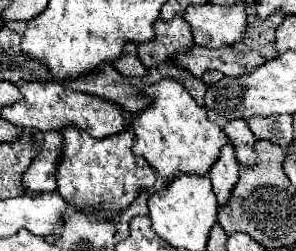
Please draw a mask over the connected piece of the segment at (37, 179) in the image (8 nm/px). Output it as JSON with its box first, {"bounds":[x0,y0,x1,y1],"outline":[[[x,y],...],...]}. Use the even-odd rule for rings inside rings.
{"bounds":[22,131,62,193],"outline":[[[48,131],[44,135],[44,147],[40,155],[22,173],[22,183],[27,193],[56,191],[56,163],[60,159],[62,135],[60,131]]]}

